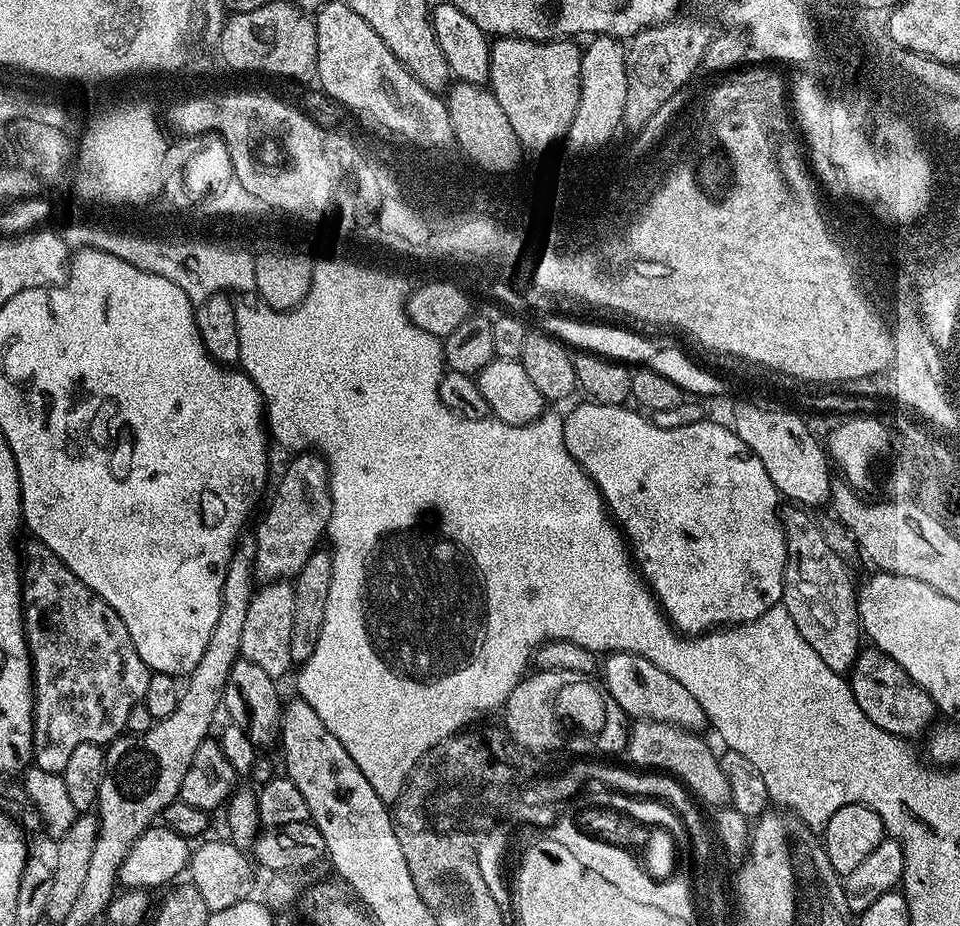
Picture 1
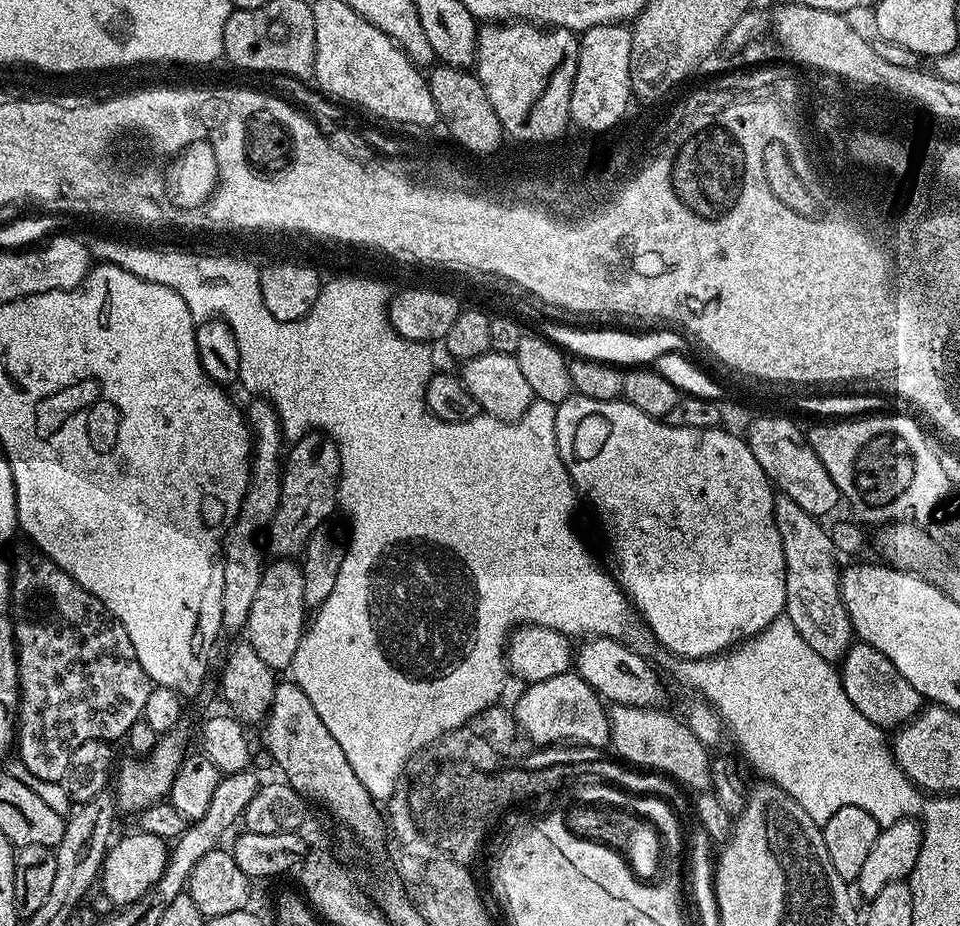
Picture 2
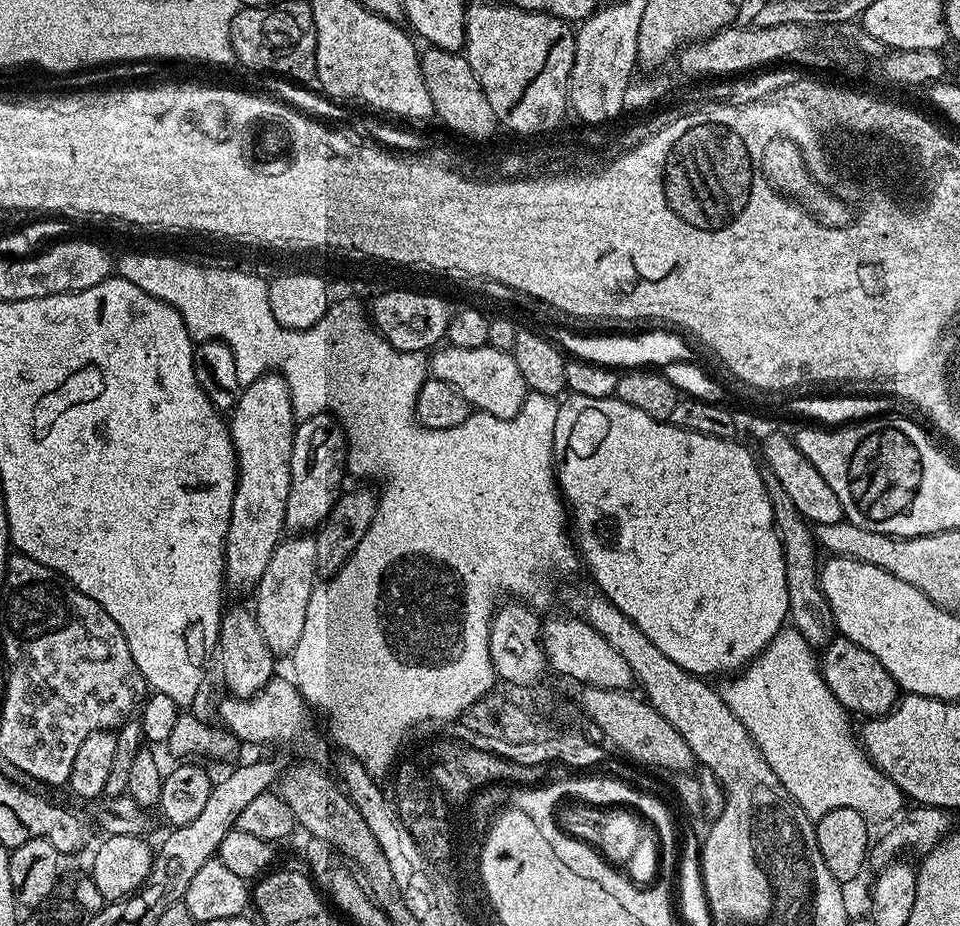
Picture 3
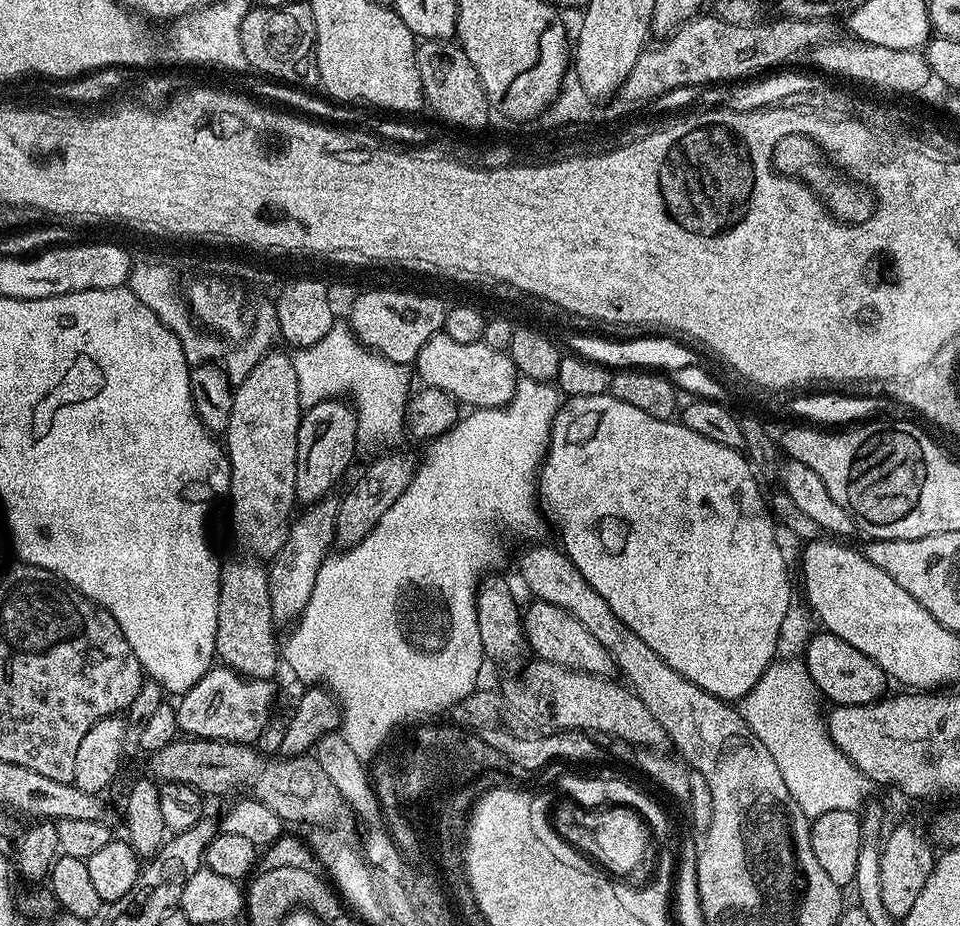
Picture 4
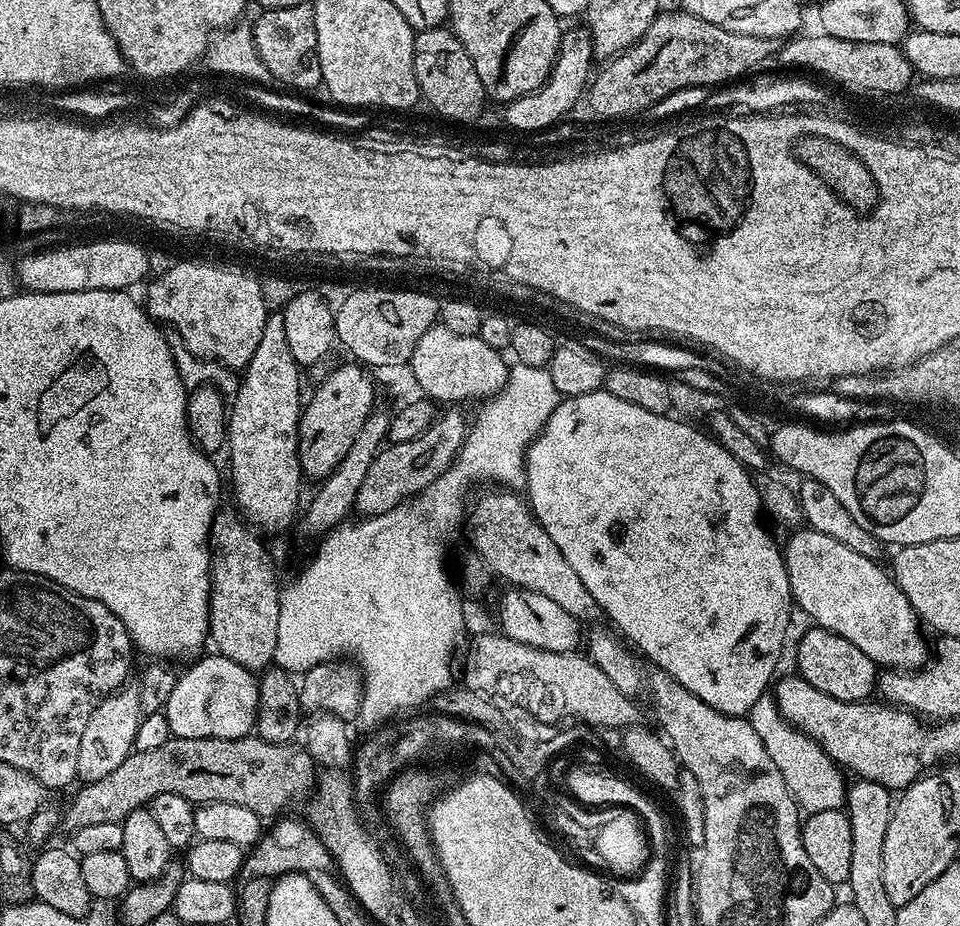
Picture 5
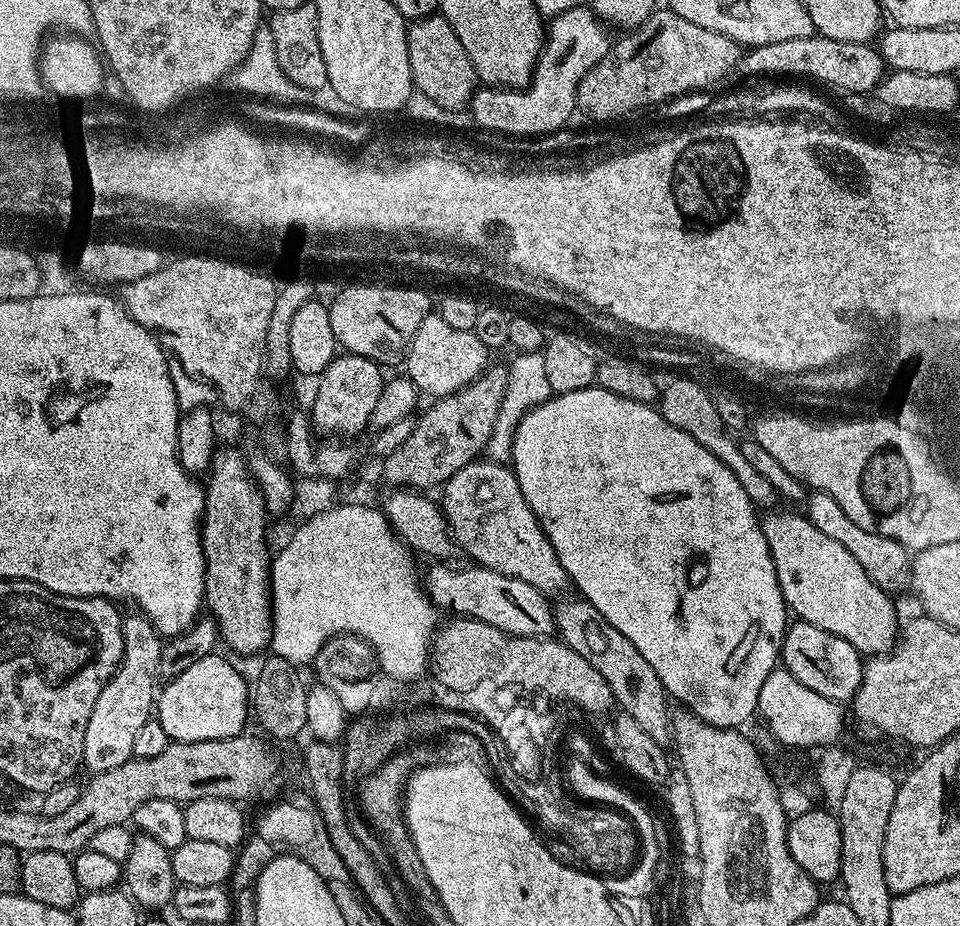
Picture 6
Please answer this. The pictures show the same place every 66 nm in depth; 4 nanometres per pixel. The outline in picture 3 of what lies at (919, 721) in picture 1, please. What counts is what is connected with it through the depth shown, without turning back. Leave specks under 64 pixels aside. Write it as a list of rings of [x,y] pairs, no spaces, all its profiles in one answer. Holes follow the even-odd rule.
[[[833,638],[829,644],[823,645],[822,655],[819,657],[820,672],[826,678],[826,686],[830,686],[830,692],[849,713],[860,715],[860,718],[884,716],[891,712],[898,703],[898,685],[896,679],[882,666],[870,650],[862,650],[854,642],[843,638]]]

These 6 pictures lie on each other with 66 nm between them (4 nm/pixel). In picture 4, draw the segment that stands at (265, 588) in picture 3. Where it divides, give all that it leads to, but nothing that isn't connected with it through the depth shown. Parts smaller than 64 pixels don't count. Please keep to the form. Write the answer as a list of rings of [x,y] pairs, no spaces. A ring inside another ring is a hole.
[[[325,498],[319,500],[317,504],[307,505],[303,509],[304,513],[301,511],[289,526],[286,542],[282,542],[282,550],[278,550],[278,554],[267,565],[270,610],[272,619],[277,625],[284,626],[288,623],[291,625],[299,620],[306,608],[306,602],[310,602],[318,570],[324,565],[330,552],[328,543],[331,545],[336,537],[339,506],[340,501],[336,498]]]

